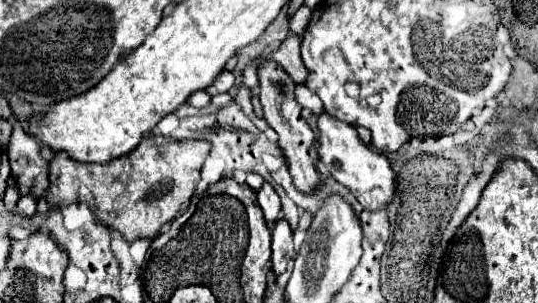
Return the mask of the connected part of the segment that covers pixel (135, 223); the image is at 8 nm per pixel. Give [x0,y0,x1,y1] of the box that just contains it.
[48,135,212,239]

